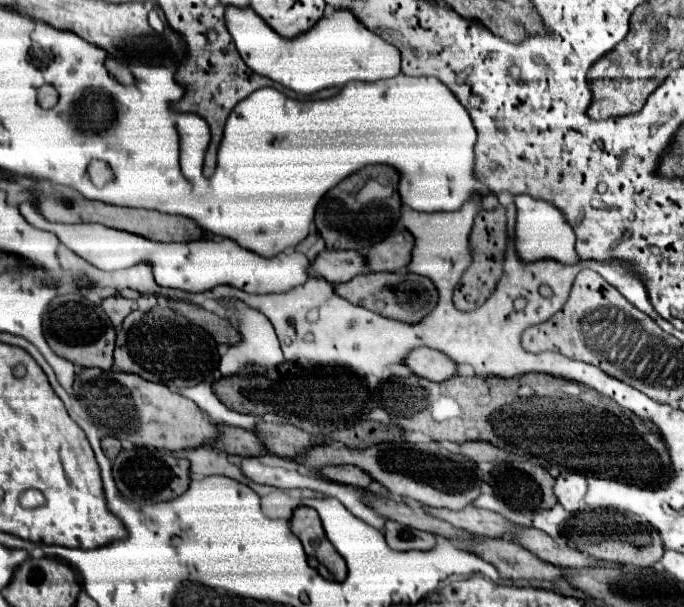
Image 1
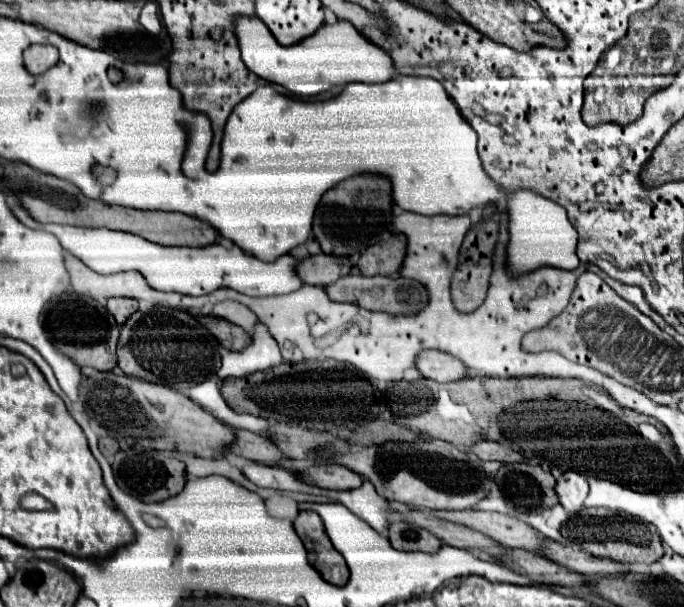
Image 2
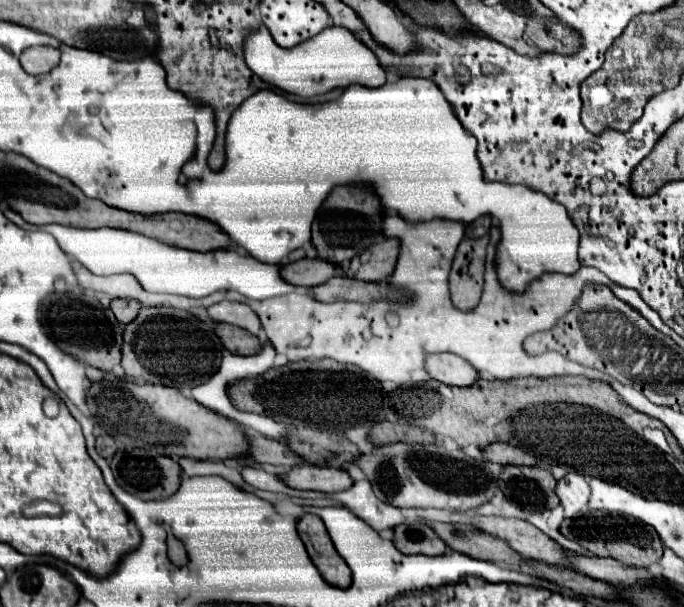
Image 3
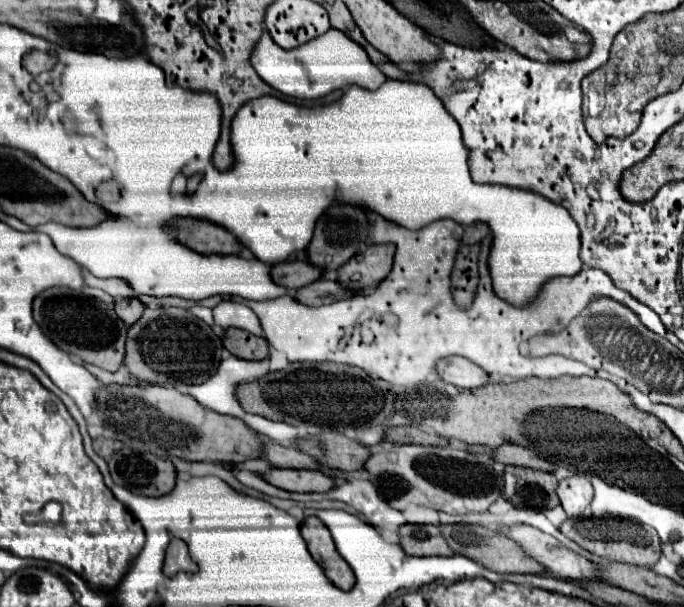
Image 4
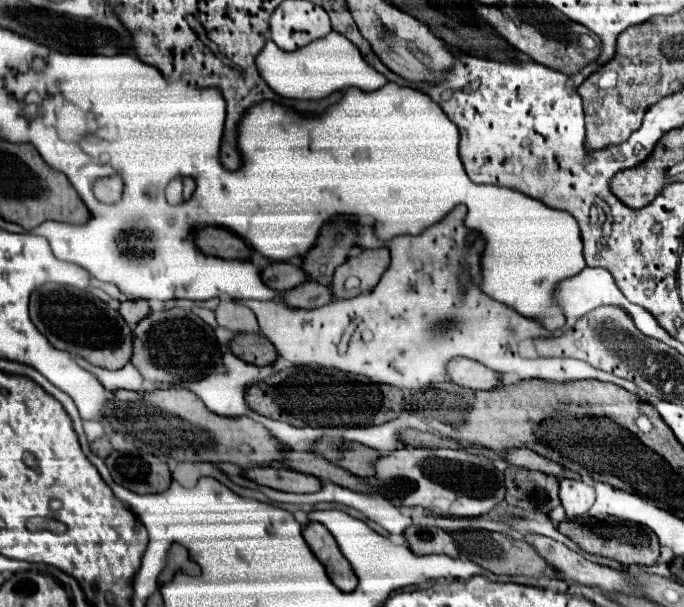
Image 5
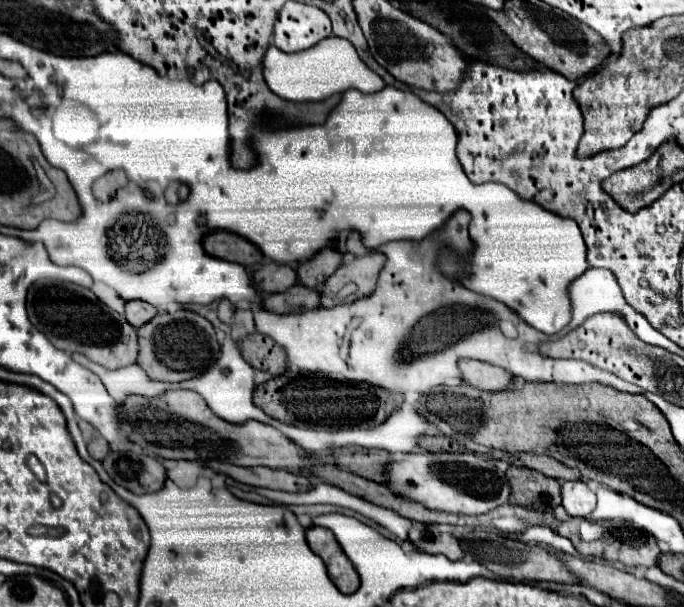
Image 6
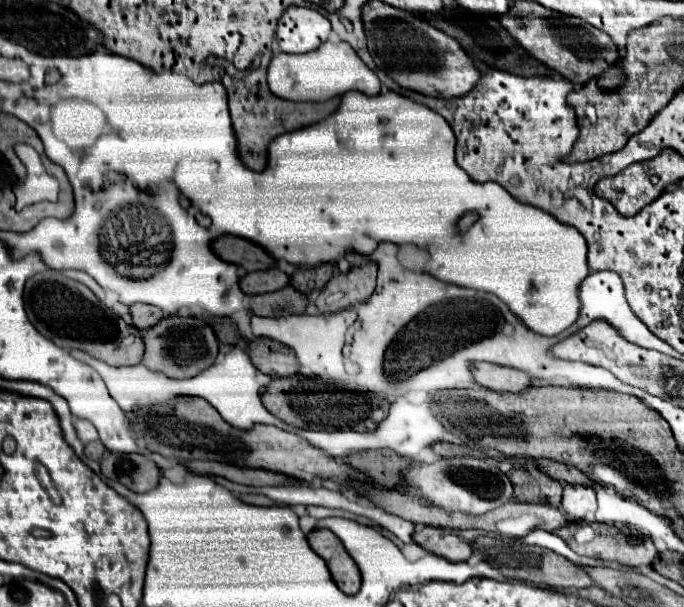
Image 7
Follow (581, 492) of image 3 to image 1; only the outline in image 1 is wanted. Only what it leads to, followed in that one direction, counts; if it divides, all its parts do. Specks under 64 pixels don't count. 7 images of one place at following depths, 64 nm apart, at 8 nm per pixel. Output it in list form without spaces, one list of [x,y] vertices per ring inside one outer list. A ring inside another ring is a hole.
[[[562,472],[556,478],[554,494],[566,510],[576,512],[576,510],[580,510],[580,504],[586,496],[586,478],[578,472]]]

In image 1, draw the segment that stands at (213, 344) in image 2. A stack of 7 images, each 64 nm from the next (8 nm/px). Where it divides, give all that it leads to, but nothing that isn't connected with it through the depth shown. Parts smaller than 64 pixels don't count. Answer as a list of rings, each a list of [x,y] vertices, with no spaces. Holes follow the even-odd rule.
[[[154,306],[146,312],[134,310],[118,330],[114,364],[122,372],[138,374],[144,380],[166,384],[172,390],[196,386],[212,376],[212,368],[218,368],[218,350],[214,338],[200,326],[192,324],[178,312],[164,306]]]

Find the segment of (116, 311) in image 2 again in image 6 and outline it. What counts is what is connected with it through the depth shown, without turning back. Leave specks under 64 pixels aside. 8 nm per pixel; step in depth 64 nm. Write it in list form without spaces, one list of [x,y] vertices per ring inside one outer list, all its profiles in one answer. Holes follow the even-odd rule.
[[[138,300],[126,302],[126,320],[128,320],[134,328],[144,326],[144,324],[146,324],[148,320],[152,320],[156,314],[158,314],[158,310],[156,310],[152,304],[138,302]]]

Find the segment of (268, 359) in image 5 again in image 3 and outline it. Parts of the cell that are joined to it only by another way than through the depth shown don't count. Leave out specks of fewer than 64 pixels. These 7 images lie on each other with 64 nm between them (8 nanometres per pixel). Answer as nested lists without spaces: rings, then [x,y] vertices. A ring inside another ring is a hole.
[[[216,324],[216,336],[220,336],[224,348],[230,350],[232,354],[250,356],[250,354],[260,352],[262,348],[262,342],[256,336],[232,324]]]

